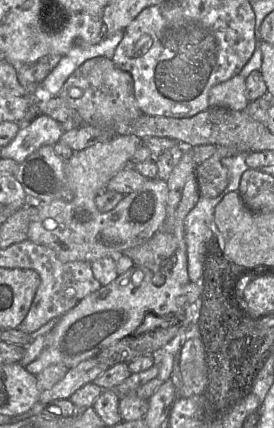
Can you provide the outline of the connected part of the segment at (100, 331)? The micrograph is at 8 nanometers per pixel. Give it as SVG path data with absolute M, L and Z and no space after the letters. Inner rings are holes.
M194 173L188 177L184 185L181 199L174 215L174 224L171 232L177 241L177 248L174 255L164 260L161 263L160 270L156 273L152 273L147 268L140 268L134 265L125 273L118 275L110 284L105 286L101 285L98 290L82 299L73 309L61 316L53 329L46 334L48 335L47 346L34 361L25 367L28 373L37 375L46 367L57 364L64 365L69 369L84 360L94 358L102 350L133 334L148 314L175 316L179 321L184 320L185 309L201 295L201 278L195 283L190 280L188 275L187 252L184 239L184 219L197 204L199 198L198 181Z

